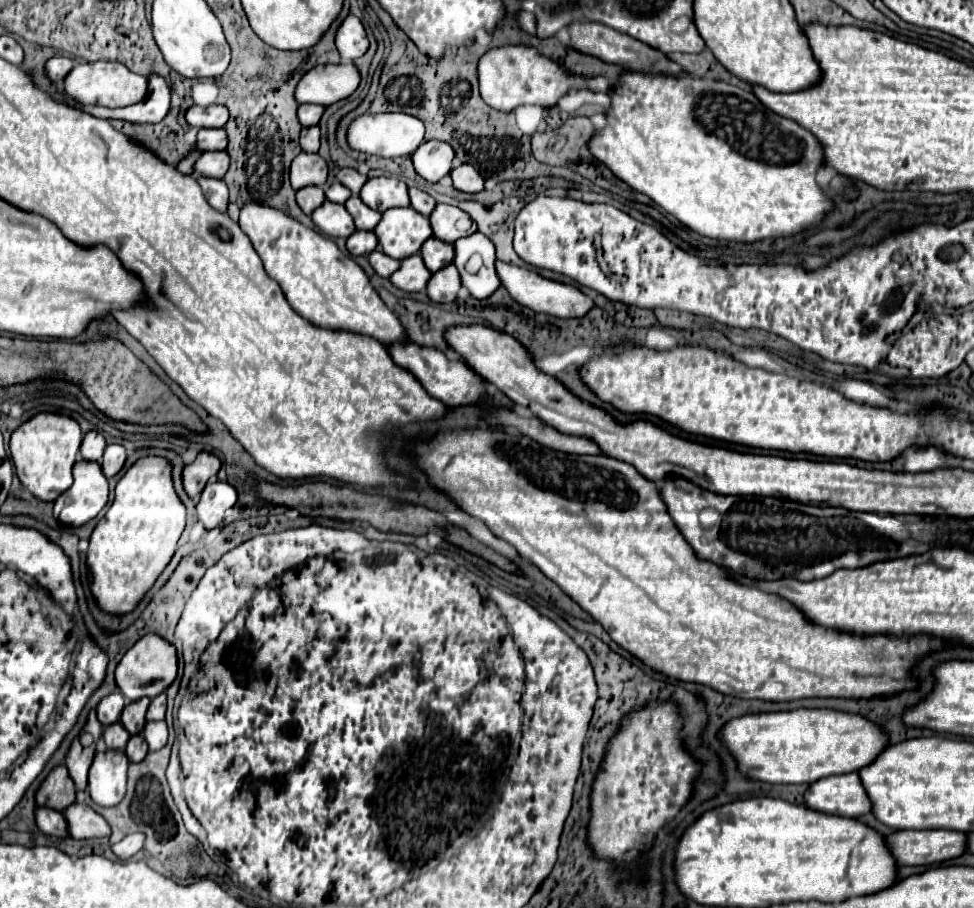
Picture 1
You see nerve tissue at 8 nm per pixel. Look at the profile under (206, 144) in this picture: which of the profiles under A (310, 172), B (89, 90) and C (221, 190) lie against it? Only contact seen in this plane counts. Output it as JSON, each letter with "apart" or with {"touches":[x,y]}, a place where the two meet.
{"A":"apart","B":"apart","C":"apart"}

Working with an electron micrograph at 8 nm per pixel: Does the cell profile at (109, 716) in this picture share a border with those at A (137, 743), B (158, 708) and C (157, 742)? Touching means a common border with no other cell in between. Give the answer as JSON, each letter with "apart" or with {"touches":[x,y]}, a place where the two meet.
{"A":"apart","B":"apart","C":"apart"}

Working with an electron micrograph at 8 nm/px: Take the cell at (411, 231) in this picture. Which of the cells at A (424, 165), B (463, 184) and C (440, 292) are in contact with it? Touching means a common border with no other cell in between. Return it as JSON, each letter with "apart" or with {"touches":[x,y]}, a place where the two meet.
{"A":"apart","B":"apart","C":"apart"}

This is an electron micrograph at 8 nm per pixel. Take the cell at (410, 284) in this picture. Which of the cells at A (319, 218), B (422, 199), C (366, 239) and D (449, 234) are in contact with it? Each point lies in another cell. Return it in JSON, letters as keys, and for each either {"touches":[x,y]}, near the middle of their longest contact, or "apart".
{"A":"apart","B":"apart","C":"apart","D":"apart"}

